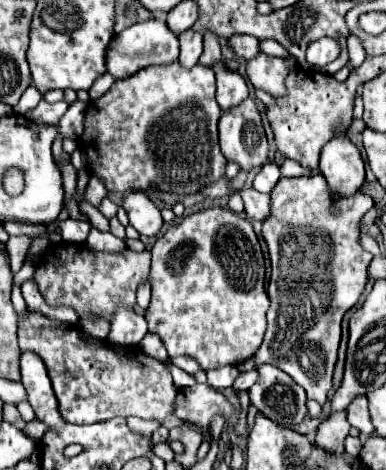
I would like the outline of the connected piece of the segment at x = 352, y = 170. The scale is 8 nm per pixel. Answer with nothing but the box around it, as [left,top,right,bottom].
[320,136,364,194]

